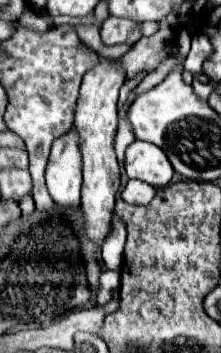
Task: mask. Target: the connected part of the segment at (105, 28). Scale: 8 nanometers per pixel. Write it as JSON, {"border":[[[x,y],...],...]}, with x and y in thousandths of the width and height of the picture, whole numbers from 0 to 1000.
{"border":[[[484,48],[457,71],[457,116],[475,127],[520,127],[566,116],[611,122],[638,105],[647,93],[629,59],[566,59],[557,48]]]}

